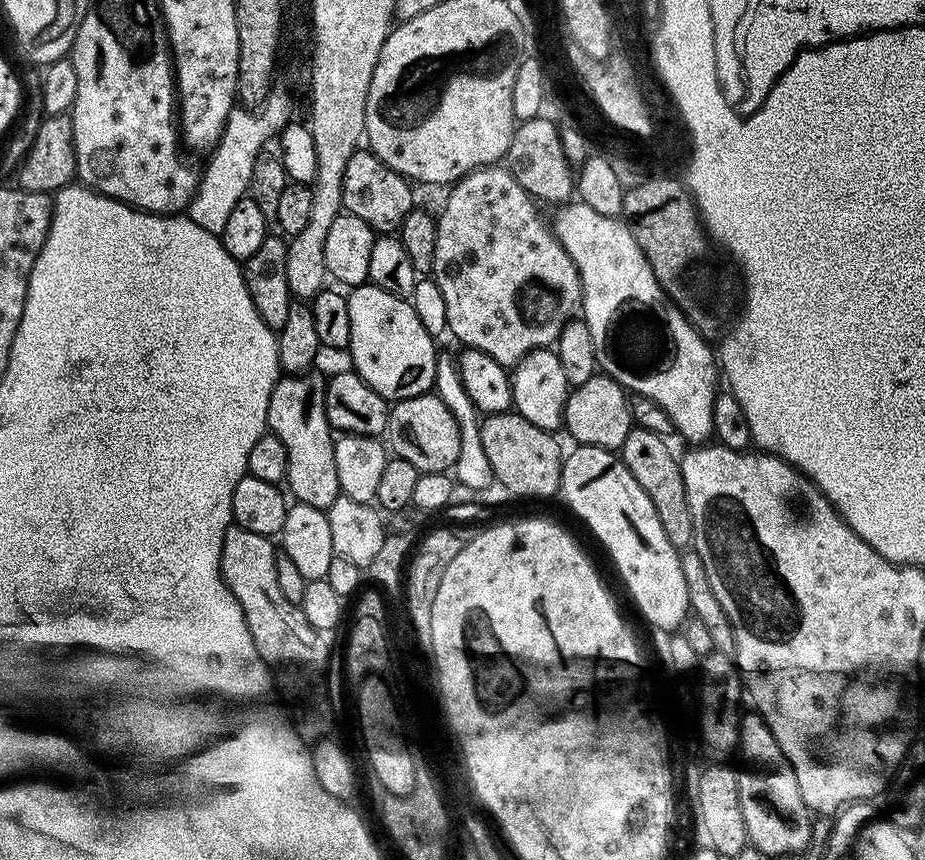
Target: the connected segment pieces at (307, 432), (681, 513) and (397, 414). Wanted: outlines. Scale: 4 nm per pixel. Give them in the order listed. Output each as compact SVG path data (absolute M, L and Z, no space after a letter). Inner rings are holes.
M316 370L279 377L268 403L268 428L286 446L287 491L293 501L327 510L341 496L338 466L334 466L334 429L326 418L326 380Z
M634 430L626 438L622 449L624 465L634 474L638 486L646 490L650 502L654 502L654 510L662 522L662 530L666 530L666 538L678 550L684 550L692 543L692 516L688 512L688 506L684 499L684 483L682 482L682 470L678 456L668 449L669 441L665 437Z
M435 394L397 400L391 405L388 414L386 444L395 459L410 462L410 466L414 466L421 474L448 472L456 466L460 449L460 424L446 402L439 400Z

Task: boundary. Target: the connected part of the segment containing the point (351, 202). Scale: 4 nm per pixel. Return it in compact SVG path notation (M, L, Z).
M357 150L350 162L346 162L346 174L342 178L343 211L362 218L362 222L369 224L377 234L395 233L414 211L411 187L413 185L405 177L386 166L371 150Z

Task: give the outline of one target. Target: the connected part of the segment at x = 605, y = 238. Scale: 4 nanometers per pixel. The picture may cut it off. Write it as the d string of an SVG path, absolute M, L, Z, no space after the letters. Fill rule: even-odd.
M582 202L565 203L557 212L560 213L557 214L556 220L554 219L554 231L562 242L566 254L570 254L570 258L574 262L574 266L580 275L582 318L590 330L591 336L594 337L594 354L596 355L596 363L599 371L603 373L603 375L609 376L610 379L618 381L629 393L645 396L654 402L658 402L658 406L662 406L662 410L666 410L666 414L670 414L670 422L672 423L673 429L675 429L677 433L681 432L681 434L689 440L687 442L689 445L700 446L705 442L711 441L715 430L714 404L718 395L718 388L716 388L716 376L718 380L718 360L714 355L714 348L711 348L711 346L703 340L705 337L702 335L701 329L689 319L684 309L681 308L679 304L674 303L671 297L668 296L668 293L665 292L654 274L652 263L648 261L648 257L645 255L643 248L638 246L638 242L634 238L631 227L629 227L620 216L598 214L598 210L594 210Z

